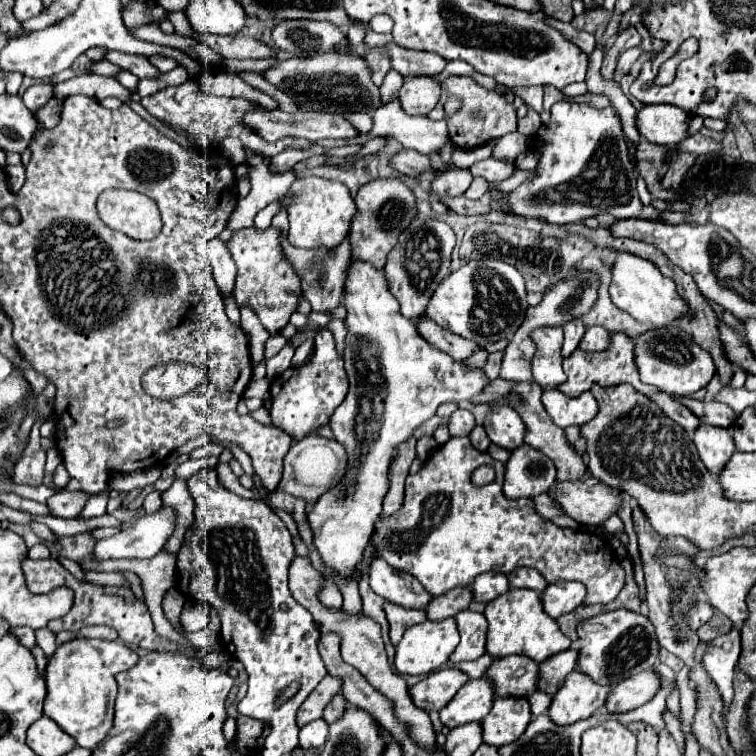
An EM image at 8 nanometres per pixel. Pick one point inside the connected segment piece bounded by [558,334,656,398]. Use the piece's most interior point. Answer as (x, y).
(614, 366)

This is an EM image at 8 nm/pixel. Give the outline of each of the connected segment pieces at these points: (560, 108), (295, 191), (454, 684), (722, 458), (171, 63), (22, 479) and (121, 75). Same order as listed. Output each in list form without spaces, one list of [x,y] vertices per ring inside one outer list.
[[[570,100],[556,102],[550,108],[550,120],[538,128],[538,132],[530,138],[534,142],[532,150],[538,152],[538,166],[534,168],[534,178],[522,182],[512,192],[506,192],[504,198],[496,196],[496,202],[506,208],[500,208],[506,214],[514,214],[520,218],[536,218],[550,224],[572,224],[582,222],[584,218],[596,218],[602,214],[610,214],[614,218],[650,218],[660,216],[658,210],[650,206],[642,206],[636,192],[636,174],[634,166],[628,158],[628,148],[624,140],[624,132],[620,120],[612,108],[596,110],[588,108],[588,104],[578,104]]]
[[[316,176],[296,178],[282,202],[286,206],[288,222],[290,222],[288,240],[292,246],[298,246],[298,248],[316,248],[320,244],[334,248],[350,232],[350,224],[356,214],[354,198],[342,182],[324,180]]]
[[[446,668],[440,672],[428,674],[424,680],[414,684],[408,692],[410,692],[412,702],[420,710],[438,712],[454,698],[454,694],[464,686],[466,680],[468,680],[468,676],[464,672],[460,672],[456,668]]]
[[[700,424],[692,440],[700,454],[700,460],[714,476],[720,474],[720,468],[724,468],[728,456],[736,452],[736,448],[732,448],[732,434],[728,428]]]
[[[150,56],[148,62],[150,62],[158,72],[162,72],[162,74],[166,74],[166,72],[170,72],[172,68],[180,66],[176,60],[172,60],[172,58],[164,58],[164,56]]]
[[[32,428],[30,446],[26,448],[20,464],[16,464],[12,480],[16,484],[40,486],[42,478],[44,478],[44,462],[46,462],[46,450],[40,446],[38,440],[34,440],[34,428]]]
[[[120,70],[116,76],[114,76],[122,86],[126,86],[128,90],[136,90],[136,84],[138,84],[138,78],[126,70]]]

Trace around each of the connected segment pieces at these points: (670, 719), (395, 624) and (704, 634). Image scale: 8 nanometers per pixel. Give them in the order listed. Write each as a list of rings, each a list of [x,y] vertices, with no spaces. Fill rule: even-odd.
[[[667,709],[663,714],[663,720],[668,732],[673,736],[679,749],[685,749],[685,735],[681,729],[679,721]]]
[[[384,602],[384,612],[390,624],[390,642],[392,646],[396,646],[402,638],[402,634],[414,626],[426,620],[426,612],[424,610],[412,610],[412,608],[400,608],[392,602]]]
[[[716,612],[704,626],[698,628],[696,634],[700,636],[702,642],[706,642],[706,640],[712,640],[712,638],[716,638],[716,636],[720,636],[720,634],[730,632],[730,630],[732,630],[732,622],[730,622],[724,614]]]

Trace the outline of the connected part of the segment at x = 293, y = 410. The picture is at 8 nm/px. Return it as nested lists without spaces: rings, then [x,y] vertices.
[[[318,330],[314,338],[314,352],[308,364],[300,368],[288,368],[270,384],[272,396],[272,424],[284,430],[292,440],[302,440],[314,434],[318,428],[328,426],[334,408],[340,406],[348,394],[348,376],[344,370],[344,360],[336,352],[334,338],[330,330]]]

